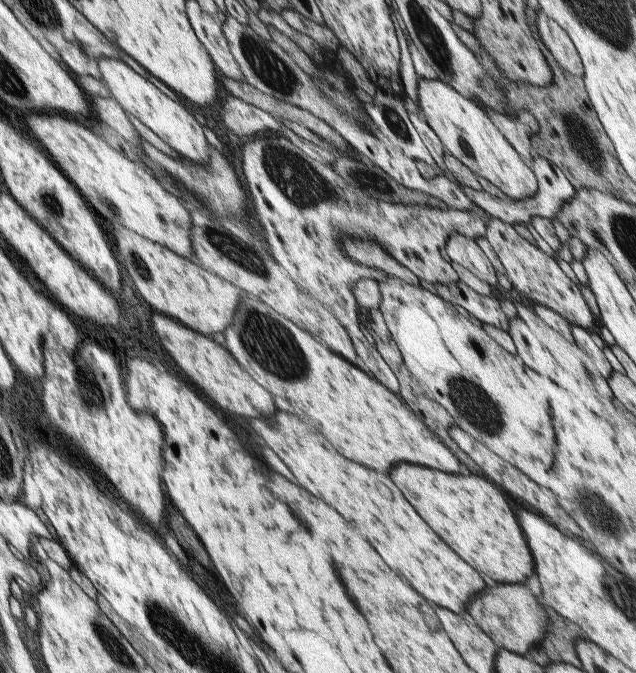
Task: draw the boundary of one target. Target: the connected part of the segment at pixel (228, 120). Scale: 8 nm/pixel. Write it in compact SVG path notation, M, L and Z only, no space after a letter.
M225 96L223 108L221 108L221 118L223 124L235 134L235 136L247 136L253 138L253 134L257 132L279 132L281 124L279 120L275 120L269 112L251 106L235 96Z

